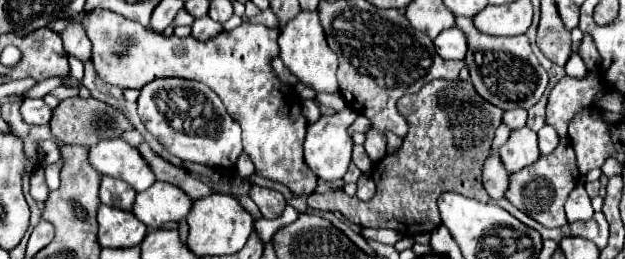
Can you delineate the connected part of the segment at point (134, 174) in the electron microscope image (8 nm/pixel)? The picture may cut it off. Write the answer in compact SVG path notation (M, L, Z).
M102 139L90 147L90 165L108 177L126 181L134 191L148 189L156 179L138 149L122 139Z

